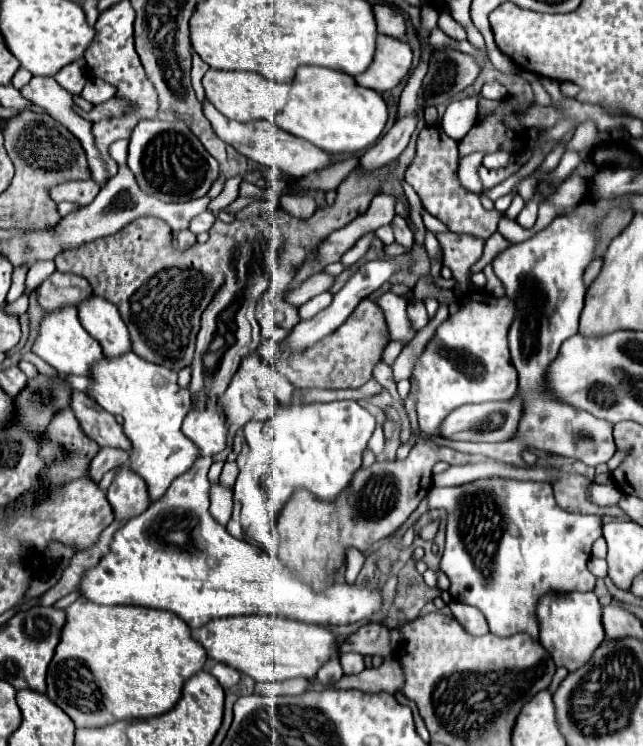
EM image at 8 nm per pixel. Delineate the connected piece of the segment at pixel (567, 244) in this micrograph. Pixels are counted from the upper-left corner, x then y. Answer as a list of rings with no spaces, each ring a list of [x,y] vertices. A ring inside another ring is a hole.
[[[584,205],[574,215],[556,217],[546,229],[538,231],[534,237],[506,247],[492,259],[490,265],[492,265],[496,277],[504,283],[506,295],[510,299],[514,299],[516,311],[518,311],[516,319],[510,327],[510,333],[508,333],[508,341],[510,341],[512,363],[518,371],[520,399],[524,399],[524,415],[520,417],[520,427],[518,427],[516,435],[508,441],[502,441],[502,443],[444,443],[444,445],[450,445],[464,453],[478,453],[478,455],[484,455],[484,457],[490,457],[490,459],[496,459],[496,461],[502,461],[502,463],[508,463],[514,467],[522,467],[522,451],[532,449],[532,447],[538,451],[552,453],[552,455],[562,455],[562,457],[582,461],[584,465],[590,465],[590,467],[608,463],[610,457],[616,453],[610,423],[596,423],[594,415],[590,415],[588,411],[576,411],[576,409],[568,407],[568,403],[560,403],[560,399],[552,397],[552,391],[548,391],[548,387],[544,387],[544,373],[548,371],[548,365],[552,363],[552,359],[556,359],[560,345],[568,337],[578,333],[578,317],[584,307],[584,293],[586,293],[582,275],[584,275],[586,265],[594,259],[592,257],[594,245],[596,245],[594,231],[602,219],[604,219],[602,211],[598,211],[590,205]]]

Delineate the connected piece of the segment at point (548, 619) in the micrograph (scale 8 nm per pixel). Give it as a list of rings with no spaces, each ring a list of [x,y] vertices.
[[[550,593],[540,599],[536,611],[540,619],[540,645],[544,645],[558,667],[566,667],[572,673],[588,663],[592,651],[606,639],[600,611],[602,605],[592,593]]]

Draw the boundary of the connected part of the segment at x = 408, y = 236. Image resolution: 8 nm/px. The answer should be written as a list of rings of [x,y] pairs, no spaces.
[[[394,217],[394,221],[392,221],[390,225],[392,225],[392,229],[394,229],[396,243],[400,243],[402,247],[406,247],[406,251],[412,251],[412,249],[414,249],[414,235],[412,235],[410,227],[406,225],[404,217]]]

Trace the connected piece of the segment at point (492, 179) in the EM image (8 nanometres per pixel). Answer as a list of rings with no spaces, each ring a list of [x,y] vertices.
[[[512,163],[508,167],[500,167],[500,169],[486,169],[486,167],[480,167],[480,179],[484,183],[484,191],[488,191],[490,187],[502,183],[504,179],[508,179],[512,173],[516,173],[520,169],[518,163]]]

